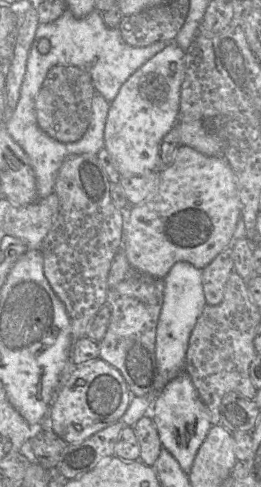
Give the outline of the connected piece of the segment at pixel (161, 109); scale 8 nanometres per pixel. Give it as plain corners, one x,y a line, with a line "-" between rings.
175,41
170,42
123,83
115,99
110,103
104,129
104,148
111,155
120,176
135,176
159,171
160,143
179,120
184,57
185,51

